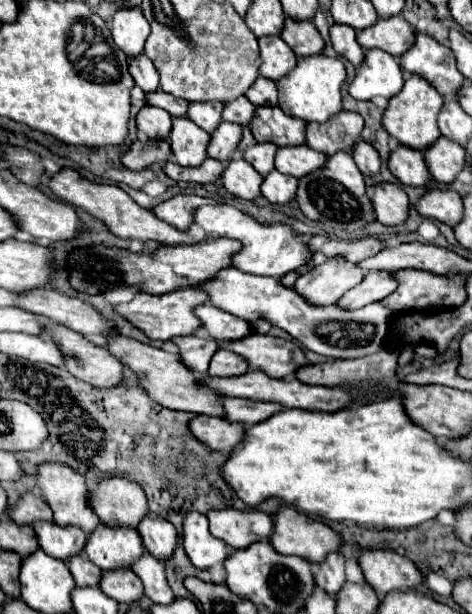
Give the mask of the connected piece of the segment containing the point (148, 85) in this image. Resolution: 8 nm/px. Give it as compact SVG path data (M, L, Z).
M146 54L142 56L132 56L128 58L128 68L132 78L136 80L136 84L144 90L144 92L154 92L158 88L158 72L152 64L152 60L146 58Z

